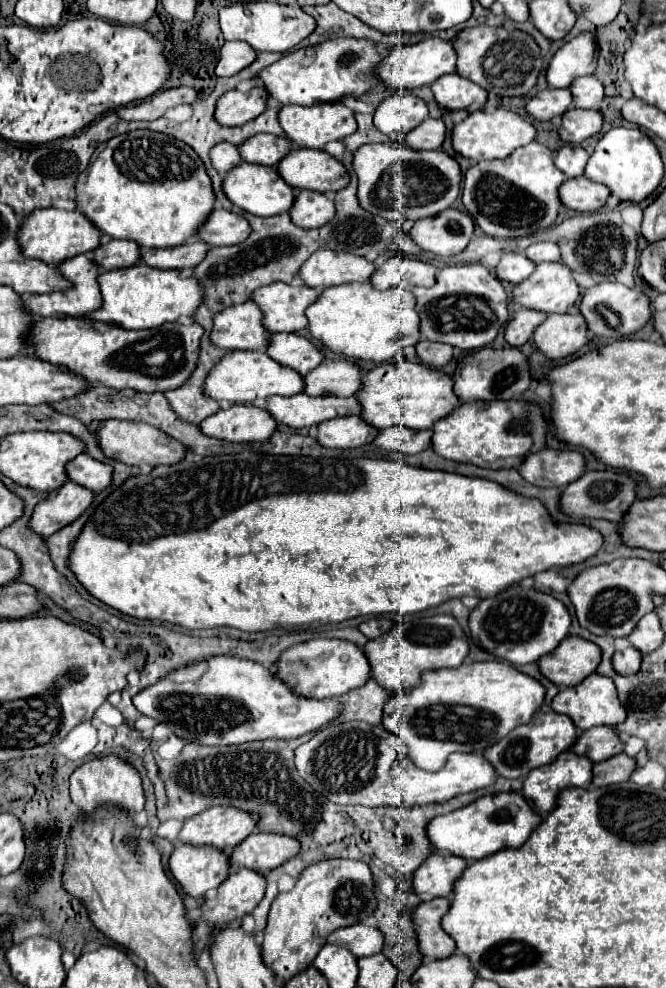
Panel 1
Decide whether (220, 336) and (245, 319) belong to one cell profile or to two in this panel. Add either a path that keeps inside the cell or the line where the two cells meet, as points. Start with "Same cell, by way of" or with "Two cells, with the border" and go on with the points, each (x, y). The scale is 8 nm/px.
Same cell, by way of (236, 336)

